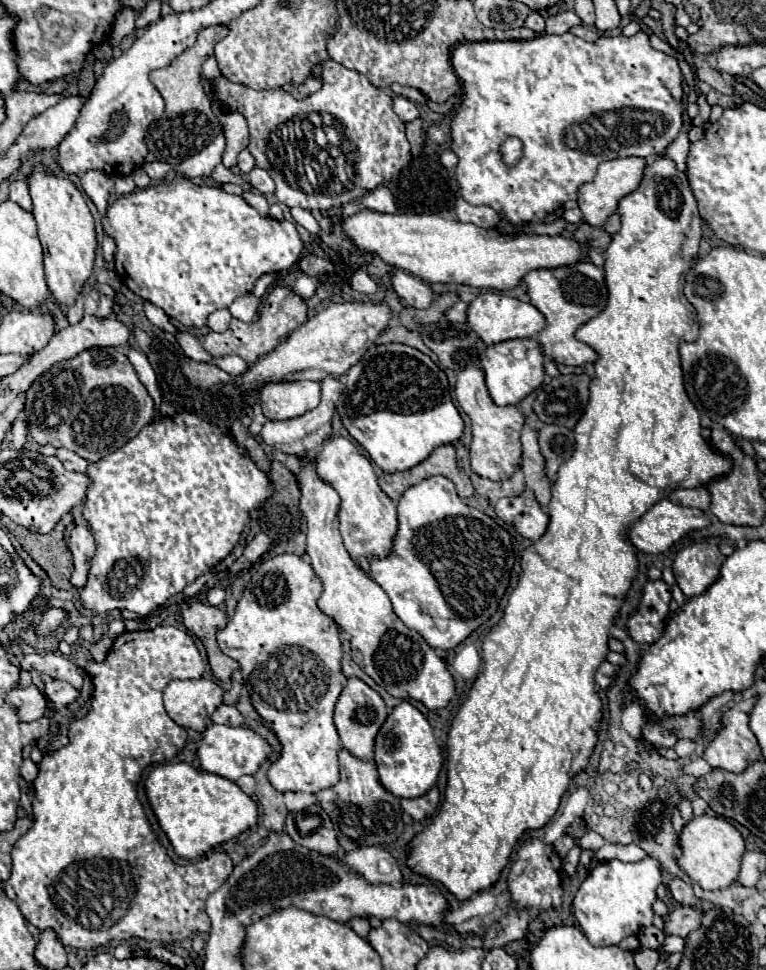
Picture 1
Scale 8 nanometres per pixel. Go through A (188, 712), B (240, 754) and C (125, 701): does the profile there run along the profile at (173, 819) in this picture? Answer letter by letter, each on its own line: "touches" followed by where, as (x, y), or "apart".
A: apart
B: touches (213, 773)
C: touches (203, 855)

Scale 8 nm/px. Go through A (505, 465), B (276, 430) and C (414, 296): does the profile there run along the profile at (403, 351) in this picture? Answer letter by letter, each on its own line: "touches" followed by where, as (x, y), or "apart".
A: touches (453, 398)
B: touches (340, 394)
C: apart

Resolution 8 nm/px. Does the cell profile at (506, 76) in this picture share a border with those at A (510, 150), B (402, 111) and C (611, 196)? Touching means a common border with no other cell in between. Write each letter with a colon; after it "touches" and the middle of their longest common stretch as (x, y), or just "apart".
A: touches (502, 154)
B: apart
C: touches (605, 161)

